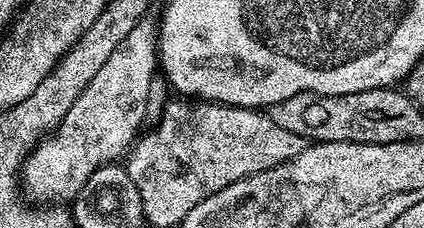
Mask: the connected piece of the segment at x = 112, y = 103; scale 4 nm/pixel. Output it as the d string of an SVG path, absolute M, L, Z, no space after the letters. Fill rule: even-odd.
M143 17L135 24L135 28L131 28L131 32L127 32L127 37L121 41L119 48L115 48L115 52L107 56L103 68L95 72L91 84L87 84L87 88L83 88L75 104L71 104L71 112L67 112L67 116L63 116L56 130L42 138L40 144L25 158L19 175L19 190L30 203L72 203L83 184L91 180L91 172L116 163L120 159L117 157L121 153L122 157L137 141L143 130L141 125L147 122L147 91L151 88L151 80L159 72L159 26L150 18Z

